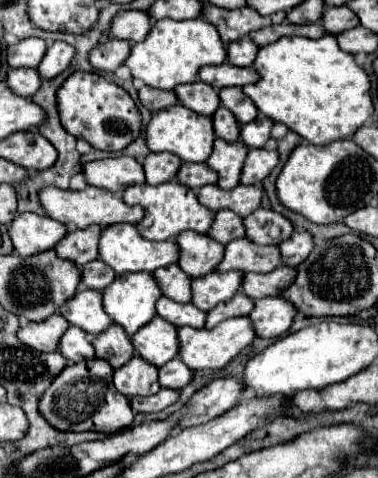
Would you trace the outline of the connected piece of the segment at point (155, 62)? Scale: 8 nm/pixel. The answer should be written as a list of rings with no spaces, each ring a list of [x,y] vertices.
[[[203,18],[197,20],[157,20],[153,22],[147,38],[143,42],[137,42],[131,46],[131,54],[125,60],[125,66],[131,70],[133,78],[143,80],[151,88],[161,88],[161,90],[173,90],[177,84],[185,82],[195,82],[197,72],[203,66],[213,66],[225,62],[225,46]]]

